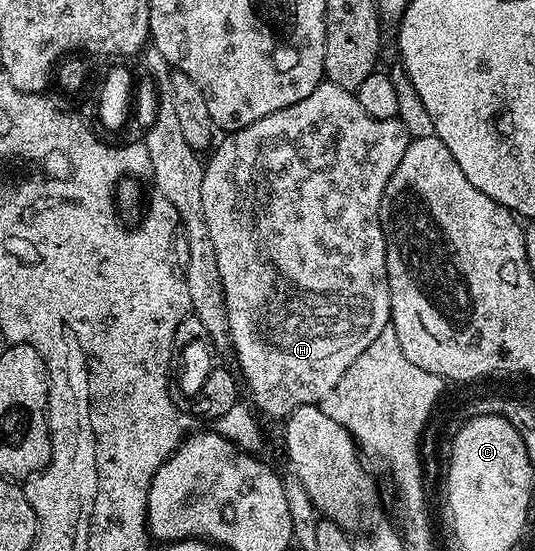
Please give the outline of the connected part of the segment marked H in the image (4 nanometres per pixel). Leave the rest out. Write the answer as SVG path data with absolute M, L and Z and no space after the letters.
M323 81L310 95L303 97L303 101L299 101L293 107L279 109L275 113L271 113L243 129L226 134L224 136L225 140L222 143L220 140L212 148L211 154L208 156L210 159L207 159L205 172L203 173L203 217L207 221L207 233L211 237L211 242L215 244L215 261L219 265L219 277L223 283L223 297L227 305L227 325L229 326L231 351L232 354L237 354L238 368L236 367L236 370L239 372L240 378L243 380L243 383L243 378L245 378L245 383L249 386L250 393L253 394L254 402L252 401L252 404L257 409L259 407L261 410L266 411L269 415L284 417L290 415L297 407L320 404L321 400L327 397L327 393L331 393L331 389L335 389L335 385L339 385L339 377L343 377L343 373L347 373L347 369L351 369L351 364L355 362L355 357L359 357L359 353L363 353L363 349L367 349L367 345L371 345L371 341L375 341L375 337L379 337L379 333L383 333L383 329L390 326L389 278L387 277L387 265L385 264L385 234L381 228L381 198L387 189L387 181L391 181L391 173L395 173L395 165L399 165L399 161L403 161L403 153L407 149L411 138L411 132L401 122L400 118L376 119L371 117L367 113L367 109L363 109L363 105L359 105L354 92L344 91L339 89L339 85Z

